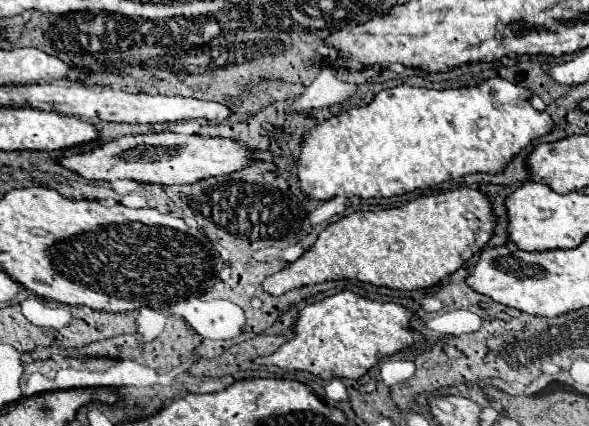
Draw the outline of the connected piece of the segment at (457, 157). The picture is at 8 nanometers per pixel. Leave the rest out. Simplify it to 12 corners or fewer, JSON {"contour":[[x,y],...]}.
{"contour":[[499,77],[397,85],[303,135],[305,197],[497,173],[553,121]]}

